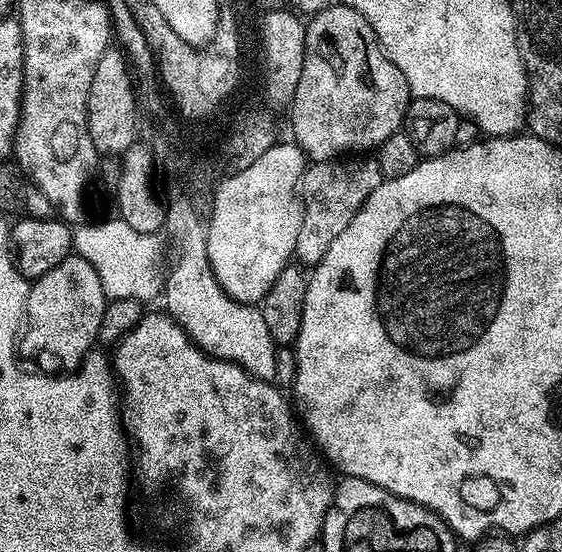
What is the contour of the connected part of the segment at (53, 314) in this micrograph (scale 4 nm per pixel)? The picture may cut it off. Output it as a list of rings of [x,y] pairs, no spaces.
[[[70,253],[66,259],[59,261],[59,265],[55,265],[55,269],[32,280],[28,301],[33,315],[33,324],[29,332],[31,353],[39,353],[41,363],[46,363],[46,366],[62,367],[69,373],[75,371],[85,359],[85,354],[94,350],[98,342],[107,302],[105,290],[99,281],[99,273],[95,273],[91,261],[76,253]]]

